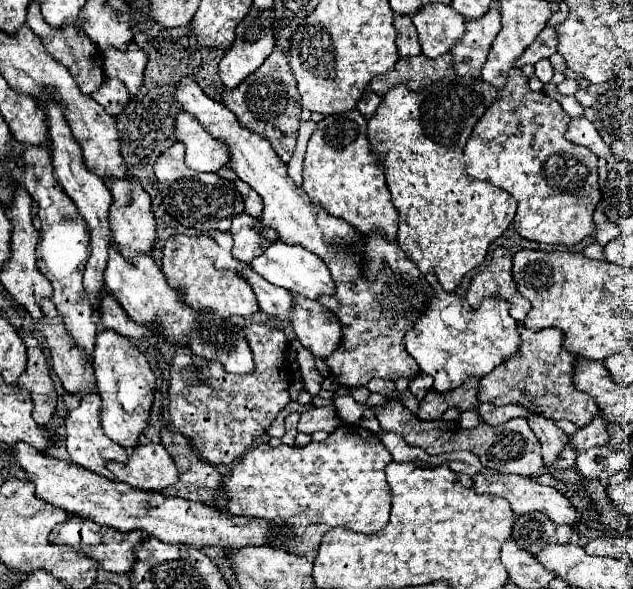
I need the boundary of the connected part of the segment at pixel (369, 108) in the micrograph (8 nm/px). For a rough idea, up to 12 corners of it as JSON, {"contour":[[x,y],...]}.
{"contour":[[364,93],[356,109],[372,117],[380,105],[376,93]]}

